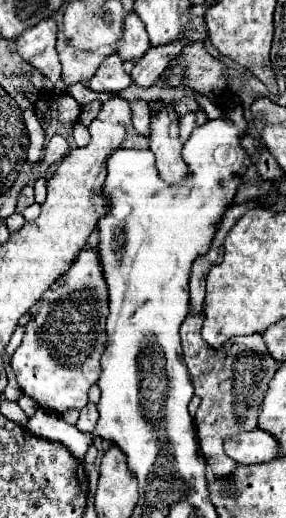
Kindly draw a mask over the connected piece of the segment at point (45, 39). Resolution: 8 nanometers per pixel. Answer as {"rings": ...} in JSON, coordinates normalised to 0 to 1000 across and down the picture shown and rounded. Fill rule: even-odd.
{"rings":[[[185,35],[143,39],[129,50],[94,54],[59,73],[66,108],[129,131],[150,147],[164,147],[185,162],[213,154],[213,124],[192,97],[199,77],[199,46]]]}

